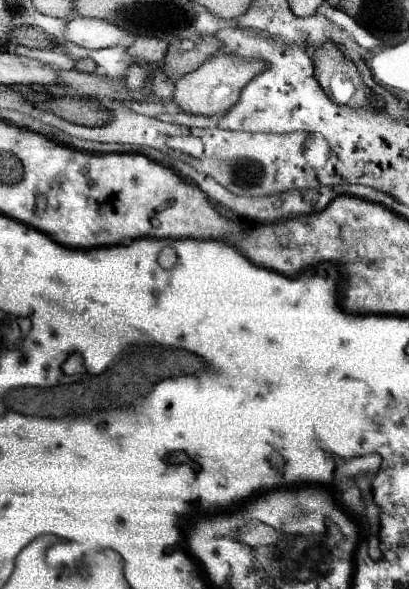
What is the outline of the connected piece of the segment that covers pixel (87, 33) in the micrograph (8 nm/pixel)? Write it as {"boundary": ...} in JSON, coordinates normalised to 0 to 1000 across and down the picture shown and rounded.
{"boundary":[[[183,29],[164,39],[164,70],[203,76],[213,83],[247,83],[296,76],[315,63],[311,53],[296,53],[281,39],[257,32],[218,32],[218,29]]]}

